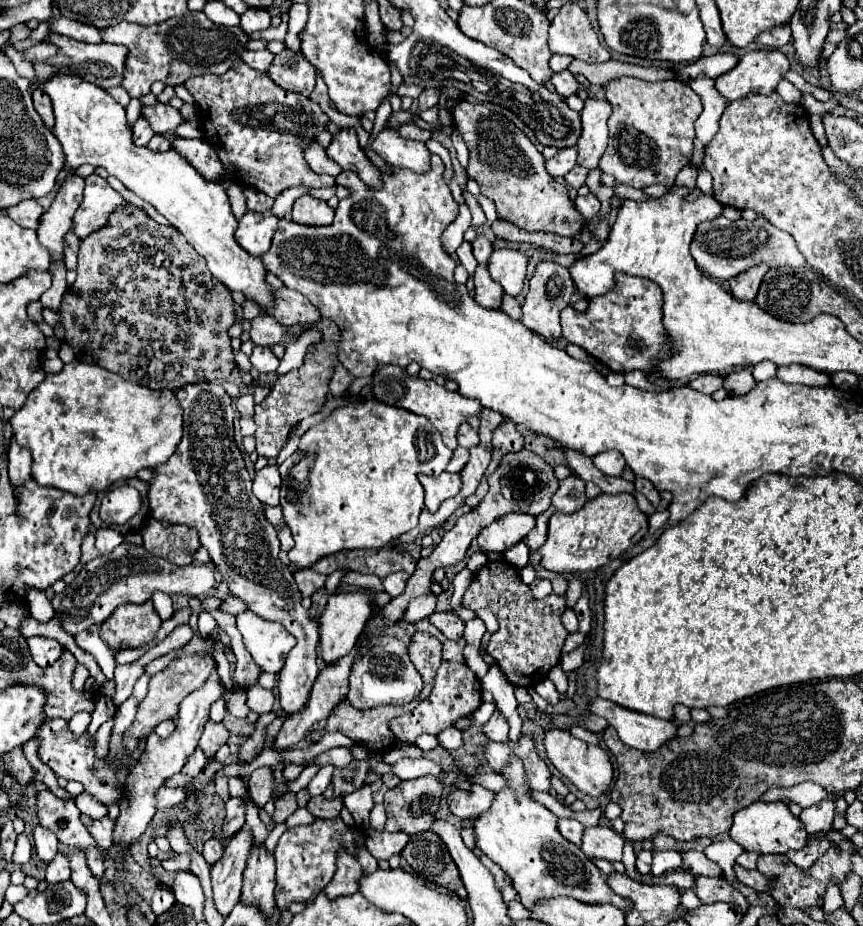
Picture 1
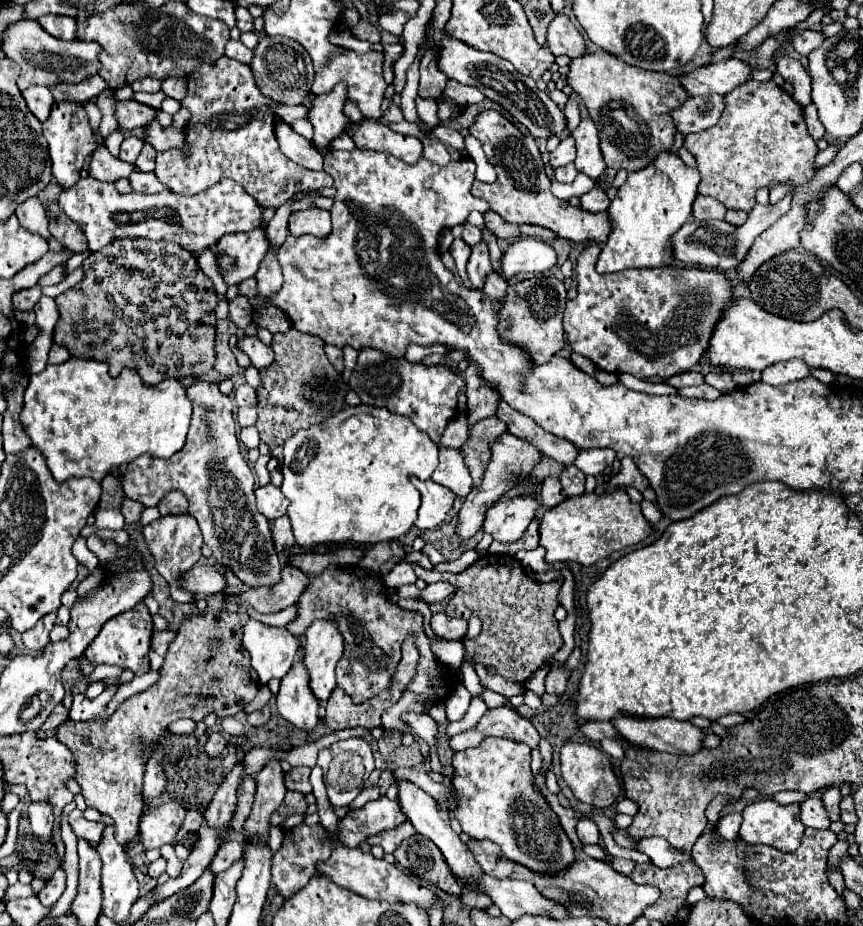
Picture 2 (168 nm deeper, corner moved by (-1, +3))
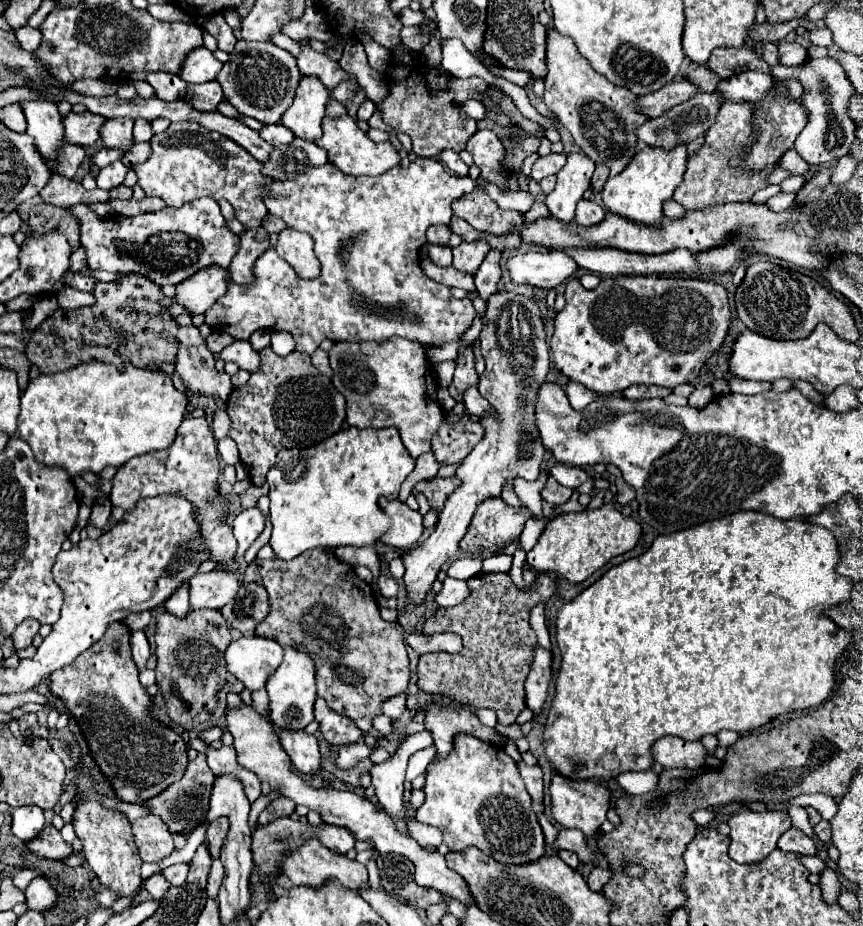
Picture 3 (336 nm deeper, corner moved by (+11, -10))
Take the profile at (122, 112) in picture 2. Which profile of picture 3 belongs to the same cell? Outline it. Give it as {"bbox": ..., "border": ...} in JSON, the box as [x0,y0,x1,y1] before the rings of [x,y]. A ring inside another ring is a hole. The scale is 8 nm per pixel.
{"bbox":[64,112,104,146],"border":[[[70,112],[64,116],[64,126],[66,126],[66,136],[64,140],[70,144],[80,144],[80,146],[94,146],[100,142],[100,128],[104,126],[104,116],[96,116],[92,112],[84,114],[74,114]]]}

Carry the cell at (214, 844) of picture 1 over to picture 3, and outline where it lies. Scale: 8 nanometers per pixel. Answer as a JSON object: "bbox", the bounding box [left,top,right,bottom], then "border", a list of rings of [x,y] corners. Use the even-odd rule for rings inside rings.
{"bbox":[206,858,224,898],"border":[[[216,858],[214,864],[212,864],[212,870],[210,870],[210,876],[208,876],[208,888],[206,888],[210,898],[216,898],[218,888],[220,888],[220,884],[222,884],[222,878],[224,878],[224,866],[220,864],[220,858]]]}

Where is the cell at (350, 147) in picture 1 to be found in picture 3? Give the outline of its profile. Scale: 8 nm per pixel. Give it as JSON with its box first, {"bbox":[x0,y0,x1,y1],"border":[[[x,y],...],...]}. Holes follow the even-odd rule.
{"bbox":[282,76,330,142],"border":[[[302,76],[292,106],[284,112],[282,124],[294,132],[294,136],[316,142],[322,136],[322,118],[326,116],[326,104],[330,100],[328,88],[314,76]]]}

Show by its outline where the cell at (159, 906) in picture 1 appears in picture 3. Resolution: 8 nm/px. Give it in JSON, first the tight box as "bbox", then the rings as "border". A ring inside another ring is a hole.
{"bbox":[144,874,168,898],"border":[[[154,874],[152,878],[148,878],[146,882],[144,882],[144,888],[148,888],[148,890],[152,890],[150,894],[152,894],[152,898],[162,898],[164,896],[164,892],[168,890],[168,882],[166,882],[166,878],[162,876],[162,874]]]}

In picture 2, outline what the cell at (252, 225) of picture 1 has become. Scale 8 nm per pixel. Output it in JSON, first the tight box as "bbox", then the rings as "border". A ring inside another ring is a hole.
{"bbox":[214,227,268,285],"border":[[[264,227],[250,231],[248,235],[224,235],[224,239],[220,239],[214,251],[216,265],[224,277],[224,283],[238,285],[244,279],[254,277],[258,271],[260,259],[264,259],[266,249],[268,249],[268,243],[264,243]],[[220,255],[232,257],[234,269],[222,269]]]}

